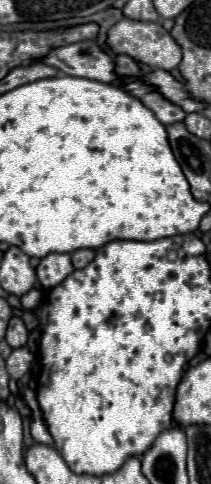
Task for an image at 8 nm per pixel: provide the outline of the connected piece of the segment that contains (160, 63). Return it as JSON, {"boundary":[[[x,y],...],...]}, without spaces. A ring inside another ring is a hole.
{"boundary":[[[120,19],[118,23],[114,23],[108,29],[108,37],[106,37],[106,45],[116,53],[124,53],[128,57],[132,57],[138,63],[144,63],[148,67],[158,67],[164,71],[172,71],[178,67],[180,63],[180,47],[176,45],[176,41],[172,41],[170,33],[160,25],[160,23],[146,23],[146,21],[134,21],[134,19]]]}

